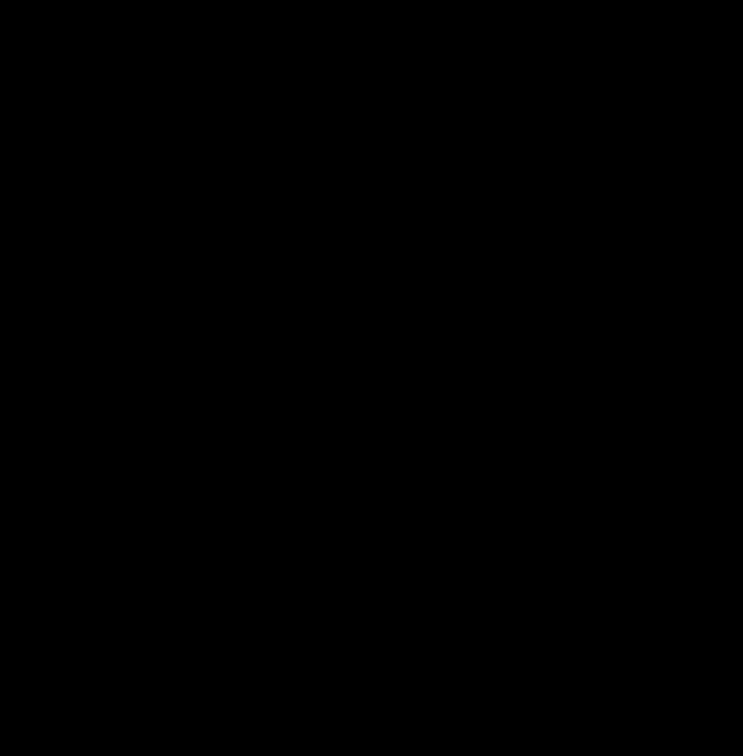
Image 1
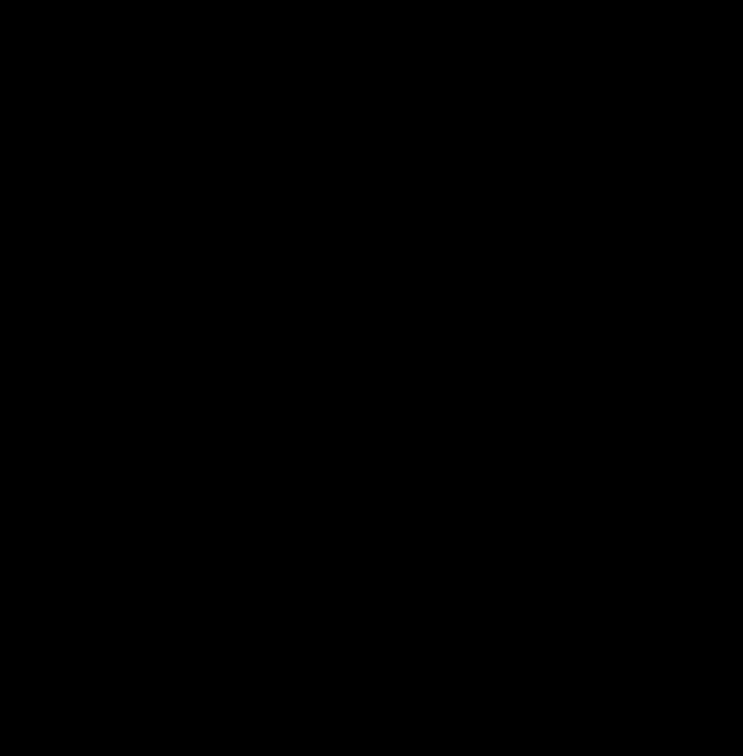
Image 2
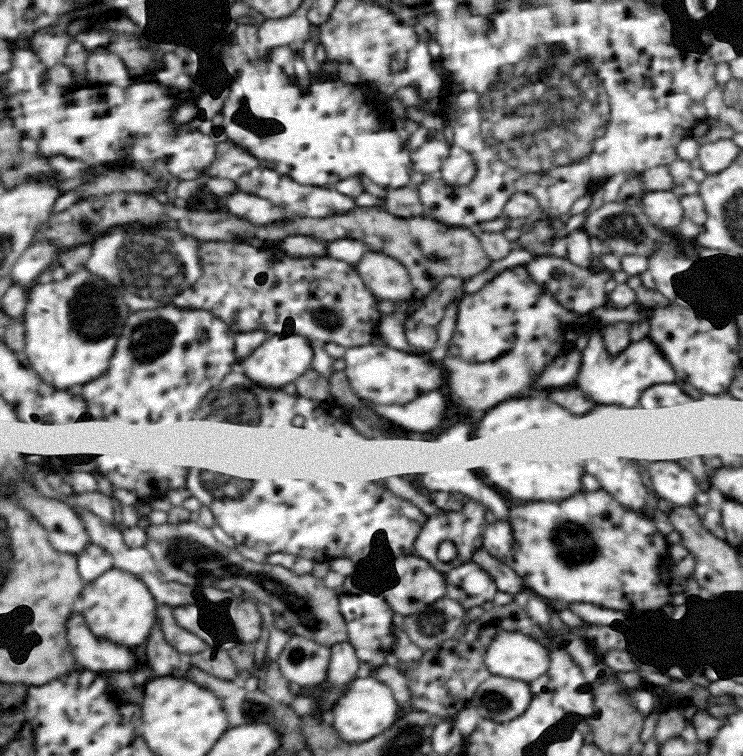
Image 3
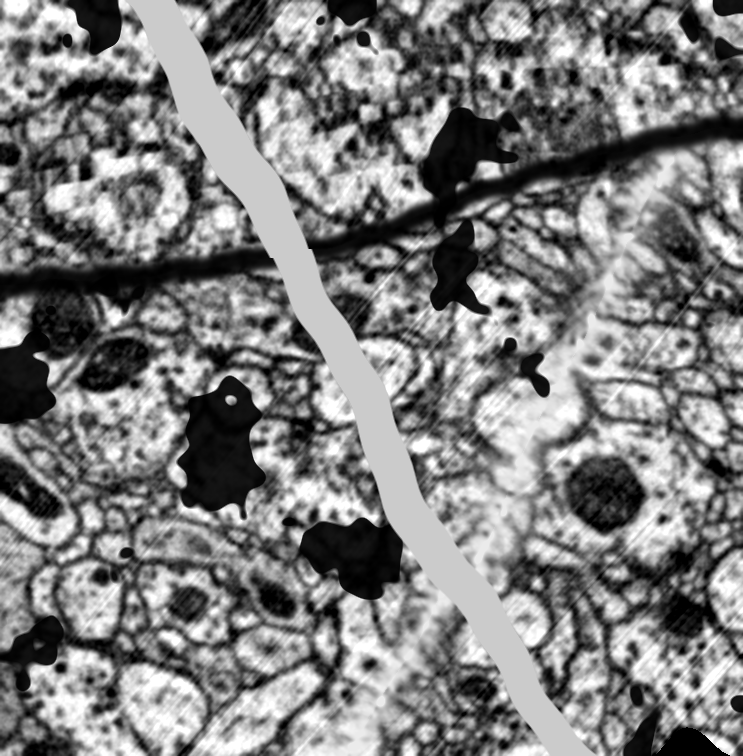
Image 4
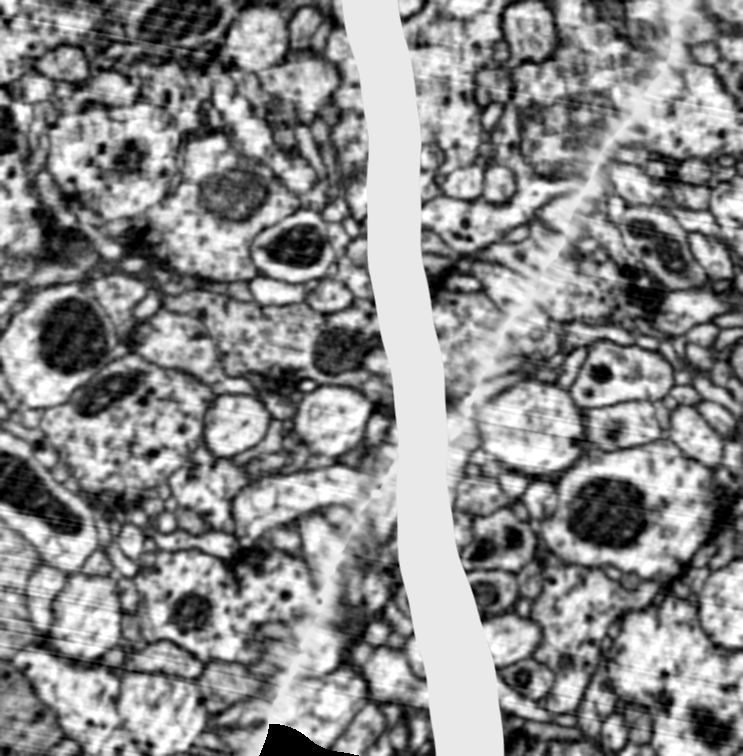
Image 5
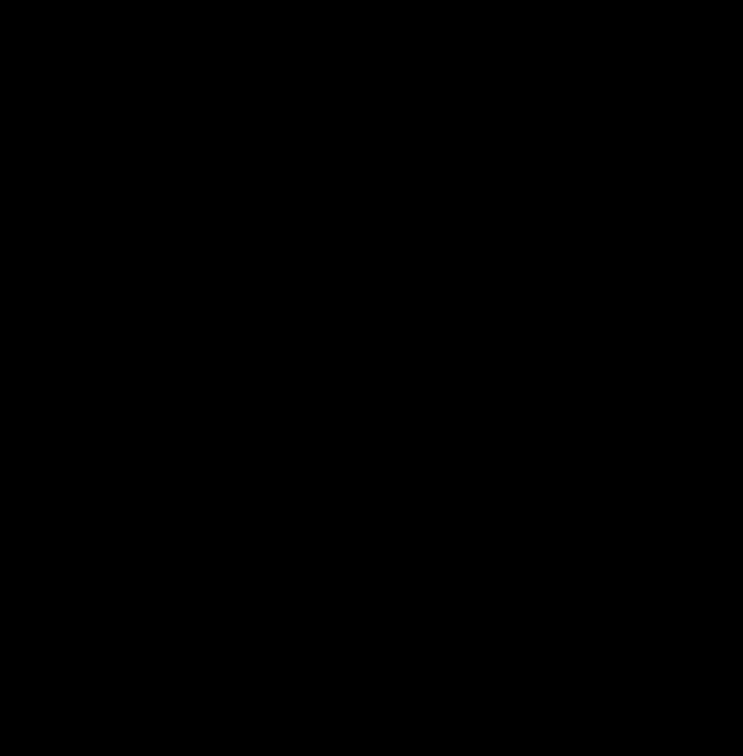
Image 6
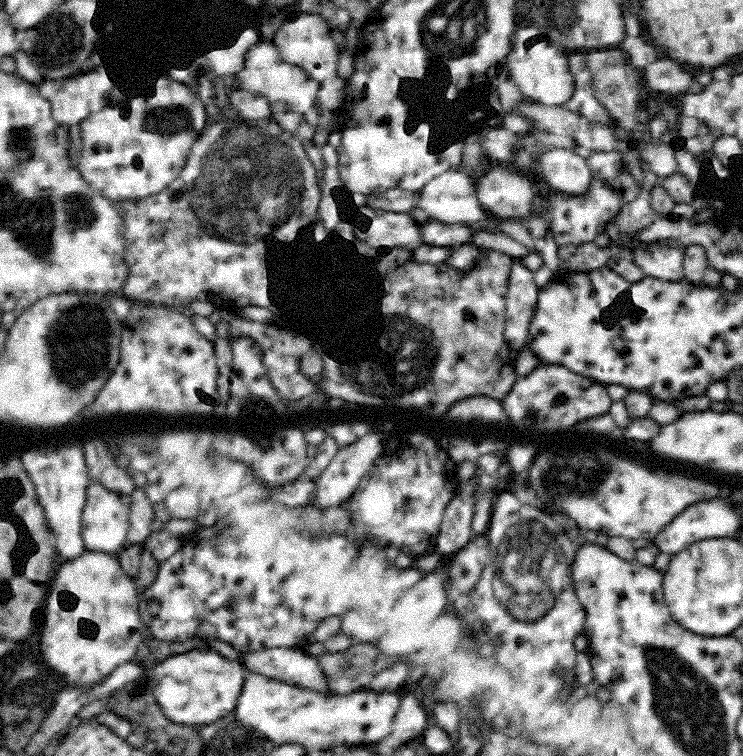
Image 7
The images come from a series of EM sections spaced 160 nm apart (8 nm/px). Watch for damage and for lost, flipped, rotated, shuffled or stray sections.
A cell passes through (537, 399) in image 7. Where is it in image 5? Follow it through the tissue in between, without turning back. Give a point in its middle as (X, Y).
(613, 373)

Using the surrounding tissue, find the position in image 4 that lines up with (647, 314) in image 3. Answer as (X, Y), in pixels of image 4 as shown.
(661, 300)

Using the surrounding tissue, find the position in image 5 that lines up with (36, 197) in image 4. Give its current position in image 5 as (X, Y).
(27, 159)

